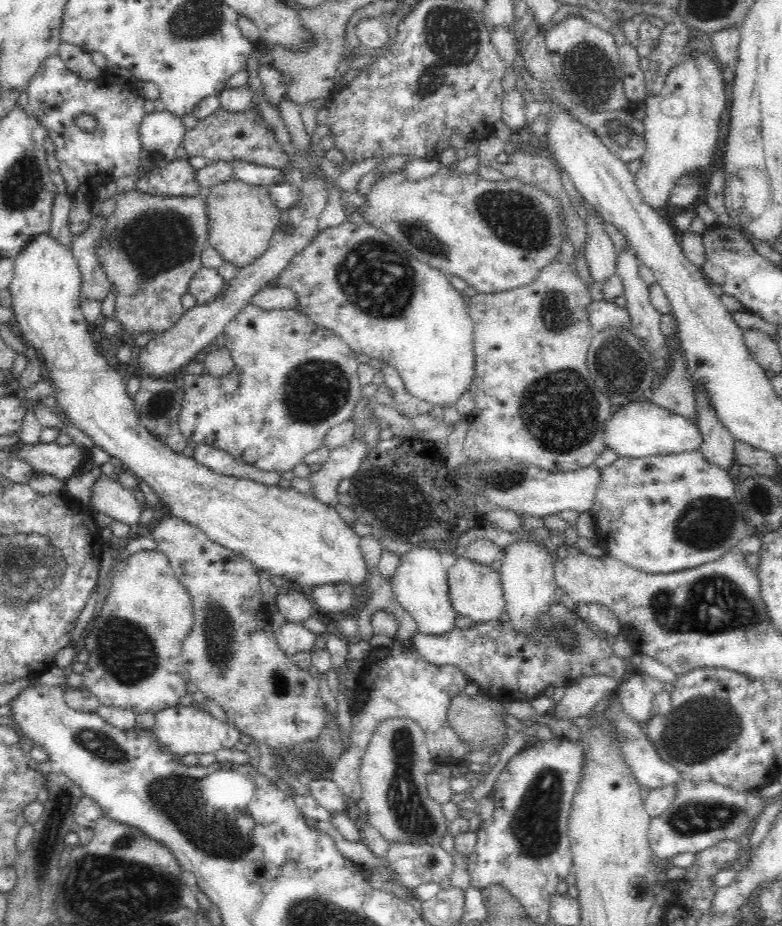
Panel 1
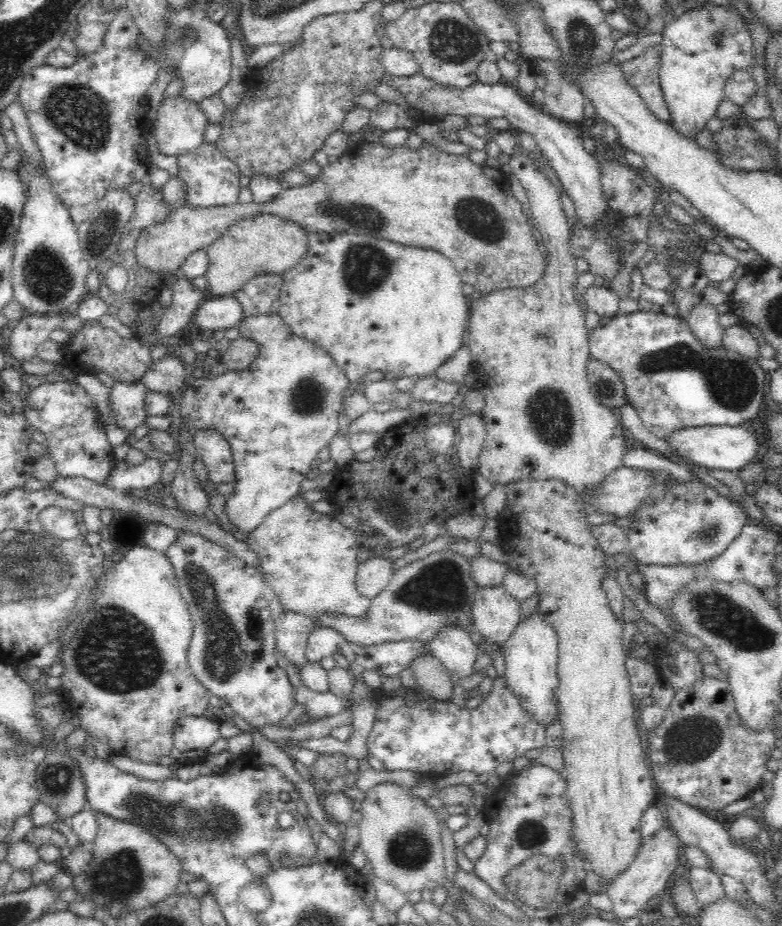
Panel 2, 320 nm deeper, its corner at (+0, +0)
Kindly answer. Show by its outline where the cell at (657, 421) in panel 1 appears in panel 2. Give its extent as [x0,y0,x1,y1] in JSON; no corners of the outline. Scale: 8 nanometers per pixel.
[667,425,760,470]

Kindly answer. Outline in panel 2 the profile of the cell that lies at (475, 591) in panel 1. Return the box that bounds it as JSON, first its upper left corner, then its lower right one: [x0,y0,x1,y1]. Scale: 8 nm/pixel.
[472,585,522,645]

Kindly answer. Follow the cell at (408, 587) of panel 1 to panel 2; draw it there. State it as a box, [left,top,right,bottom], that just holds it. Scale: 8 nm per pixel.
[427,625,476,682]

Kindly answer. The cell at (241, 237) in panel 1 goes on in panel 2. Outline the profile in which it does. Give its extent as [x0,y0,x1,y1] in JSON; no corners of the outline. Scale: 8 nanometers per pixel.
[203,214,309,298]

